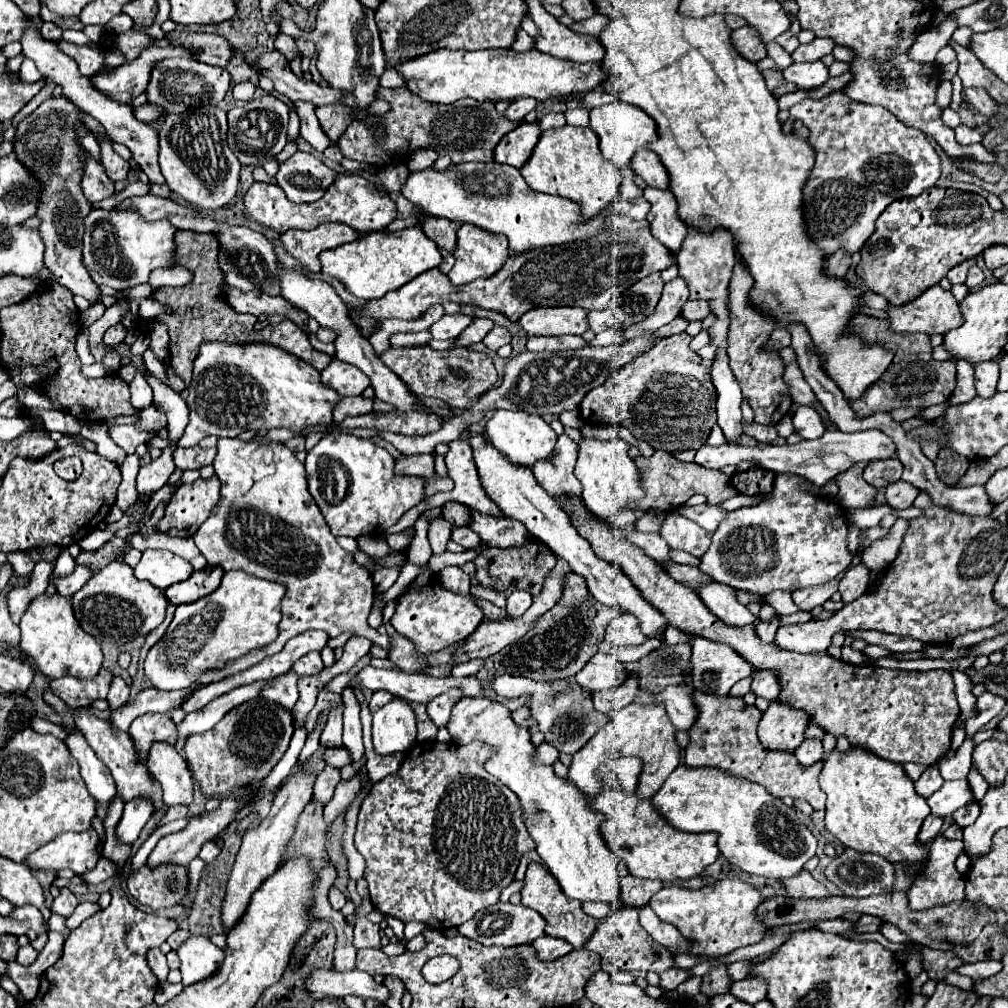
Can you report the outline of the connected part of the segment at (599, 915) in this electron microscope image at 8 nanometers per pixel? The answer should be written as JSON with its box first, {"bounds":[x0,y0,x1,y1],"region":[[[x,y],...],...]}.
{"bounds":[583,902,611,920],"region":[[[585,902],[583,904],[583,912],[593,916],[593,918],[597,918],[597,920],[603,920],[603,918],[609,916],[611,906],[607,906],[605,902]]]}

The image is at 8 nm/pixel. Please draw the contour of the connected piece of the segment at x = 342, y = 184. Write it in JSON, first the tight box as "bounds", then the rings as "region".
{"bounds":[245,174,397,234],"region":[[[341,174],[337,182],[325,192],[325,196],[317,202],[311,204],[293,204],[287,200],[285,192],[279,186],[273,184],[263,184],[255,182],[249,192],[245,194],[245,208],[247,216],[279,234],[285,234],[289,228],[303,228],[311,230],[317,224],[323,222],[343,222],[357,232],[377,232],[385,230],[395,218],[397,218],[397,208],[395,202],[389,198],[387,192],[379,190],[375,184],[361,176],[351,176],[351,174]]]}

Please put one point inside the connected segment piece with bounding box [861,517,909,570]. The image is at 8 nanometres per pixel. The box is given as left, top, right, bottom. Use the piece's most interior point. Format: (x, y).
(884, 551)

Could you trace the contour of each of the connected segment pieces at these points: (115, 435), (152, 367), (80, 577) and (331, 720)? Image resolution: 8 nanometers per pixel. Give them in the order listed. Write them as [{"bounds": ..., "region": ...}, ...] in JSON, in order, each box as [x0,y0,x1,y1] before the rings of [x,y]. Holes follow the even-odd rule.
[{"bounds":[109,426,160,454],"region":[[[115,426],[109,430],[113,442],[117,442],[127,454],[133,454],[139,444],[144,444],[150,437],[157,437],[160,430],[139,432],[133,426]],[[145,436],[145,438],[143,438]]]},{"bounds":[143,349,167,381],"region":[[[147,349],[143,353],[145,365],[151,373],[154,374],[157,378],[164,381],[167,378],[167,375],[164,370],[163,364],[155,357],[153,352],[150,349]]]},{"bounds":[51,566,93,598],"region":[[[75,566],[75,572],[69,574],[69,576],[51,576],[51,584],[57,588],[57,592],[61,596],[67,596],[71,598],[89,578],[93,576],[93,572],[85,566]]]},{"bounds":[320,706,343,747],"region":[[[343,706],[334,708],[328,717],[325,728],[320,736],[320,743],[330,747],[342,747],[342,734],[343,734]]]}]

